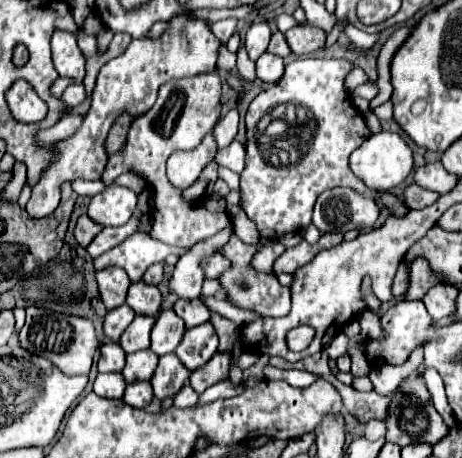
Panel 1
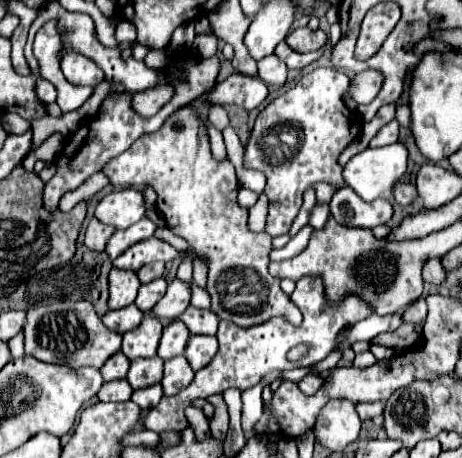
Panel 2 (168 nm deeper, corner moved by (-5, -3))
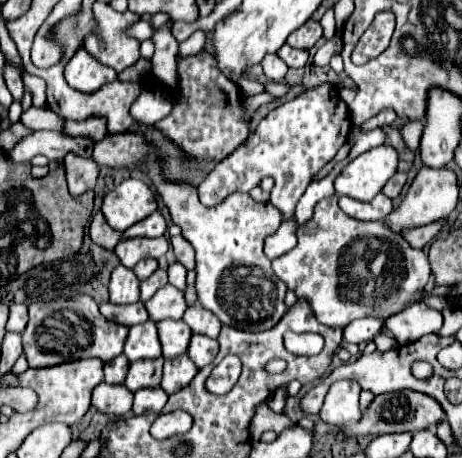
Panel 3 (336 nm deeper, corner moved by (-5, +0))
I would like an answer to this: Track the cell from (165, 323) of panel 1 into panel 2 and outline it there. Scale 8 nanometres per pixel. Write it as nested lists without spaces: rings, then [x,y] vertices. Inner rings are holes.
[[[175,320],[175,322],[167,324],[163,328],[163,336],[161,336],[161,342],[159,342],[159,356],[163,360],[181,356],[185,352],[185,346],[189,342],[189,336],[191,334],[189,334],[187,326],[183,326],[181,320]]]

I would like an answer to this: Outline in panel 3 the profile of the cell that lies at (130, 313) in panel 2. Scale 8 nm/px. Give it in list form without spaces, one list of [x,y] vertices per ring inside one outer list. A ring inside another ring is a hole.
[[[137,301],[135,305],[113,305],[113,303],[105,303],[101,305],[101,313],[105,319],[113,321],[113,323],[119,323],[119,325],[125,325],[125,327],[131,327],[131,325],[139,325],[139,323],[145,323],[149,319],[147,315],[147,309],[141,301]]]

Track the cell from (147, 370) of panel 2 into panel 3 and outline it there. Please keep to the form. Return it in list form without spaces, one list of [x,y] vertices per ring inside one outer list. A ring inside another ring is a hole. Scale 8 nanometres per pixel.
[[[163,357],[133,361],[129,365],[125,387],[129,391],[133,391],[133,393],[137,389],[145,389],[145,387],[159,387],[159,383],[161,383],[161,369],[163,369]]]

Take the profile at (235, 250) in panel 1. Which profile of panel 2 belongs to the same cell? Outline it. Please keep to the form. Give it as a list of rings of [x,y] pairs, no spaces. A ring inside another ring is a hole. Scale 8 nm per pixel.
[[[183,106],[181,110],[173,112],[167,122],[153,134],[145,134],[139,138],[129,150],[123,154],[111,158],[103,170],[101,170],[115,188],[145,188],[151,186],[157,192],[157,208],[163,214],[167,228],[185,238],[191,248],[207,260],[209,276],[207,276],[207,292],[211,296],[211,310],[223,318],[229,320],[241,328],[251,328],[257,324],[263,324],[279,314],[287,314],[291,322],[299,320],[299,312],[295,306],[291,306],[291,300],[283,290],[279,288],[279,280],[273,278],[267,270],[269,264],[269,252],[271,252],[271,236],[263,232],[251,232],[247,226],[249,210],[239,206],[237,192],[239,192],[239,178],[235,174],[235,168],[229,160],[215,160],[209,148],[207,128],[205,124],[195,116],[195,112],[189,106]]]

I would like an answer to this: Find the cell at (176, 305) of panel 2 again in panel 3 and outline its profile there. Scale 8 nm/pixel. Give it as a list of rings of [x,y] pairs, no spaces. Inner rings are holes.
[[[165,285],[145,303],[145,307],[147,307],[149,319],[157,323],[163,319],[181,319],[187,309],[187,303],[183,293],[177,287]]]

